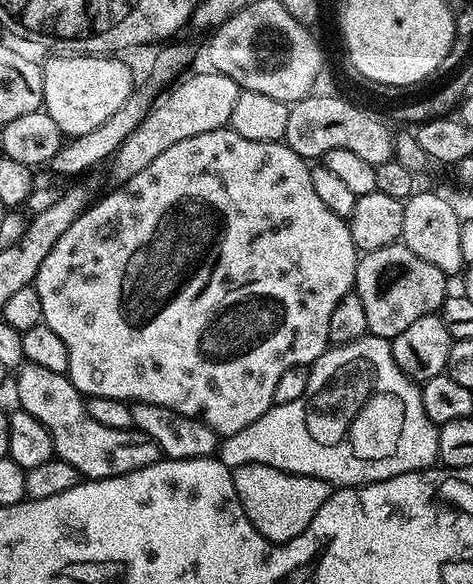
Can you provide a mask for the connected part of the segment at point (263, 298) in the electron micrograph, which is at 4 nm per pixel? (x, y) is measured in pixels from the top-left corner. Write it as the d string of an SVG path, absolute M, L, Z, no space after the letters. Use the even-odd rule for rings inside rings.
M231 127L206 131L202 135L190 135L190 139L182 139L178 143L174 143L174 147L166 147L166 151L162 151L162 155L158 155L158 159L154 159L146 167L142 167L142 171L131 174L127 179L129 181L121 189L116 189L113 193L106 194L105 197L103 194L99 200L89 205L81 217L74 219L74 223L70 223L70 227L66 227L66 235L62 235L62 239L58 239L58 243L54 243L50 255L46 255L34 282L34 288L38 291L38 299L42 299L43 324L49 325L54 331L54 335L58 335L58 339L62 339L62 343L66 343L66 351L70 355L66 376L72 381L75 389L88 397L105 397L106 399L118 399L125 403L166 407L187 417L199 417L201 421L205 421L211 429L221 435L242 431L242 427L250 427L250 423L254 423L254 419L258 419L266 410L272 408L274 389L278 387L278 379L284 372L290 371L290 367L311 366L322 356L325 349L329 348L330 314L334 311L334 307L338 307L338 303L347 293L353 292L356 284L358 250L348 230L348 222L345 218L334 215L334 211L330 211L330 207L326 207L326 203L322 203L322 198L314 191L314 179L309 162L301 157L293 146L291 149L284 141L254 143L254 139L242 139L242 135L235 133Z

